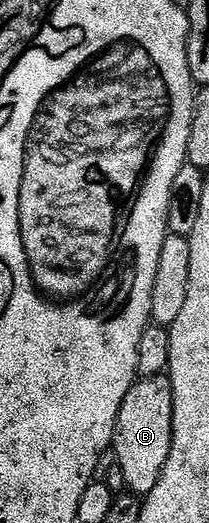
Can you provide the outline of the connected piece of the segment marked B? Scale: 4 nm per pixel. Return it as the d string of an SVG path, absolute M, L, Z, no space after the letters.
M158 378L135 381L128 396L124 396L124 404L120 404L112 443L112 455L118 461L122 482L130 489L127 491L131 495L145 496L152 492L152 488L156 488L156 480L160 480L173 443L174 397L169 381Z

